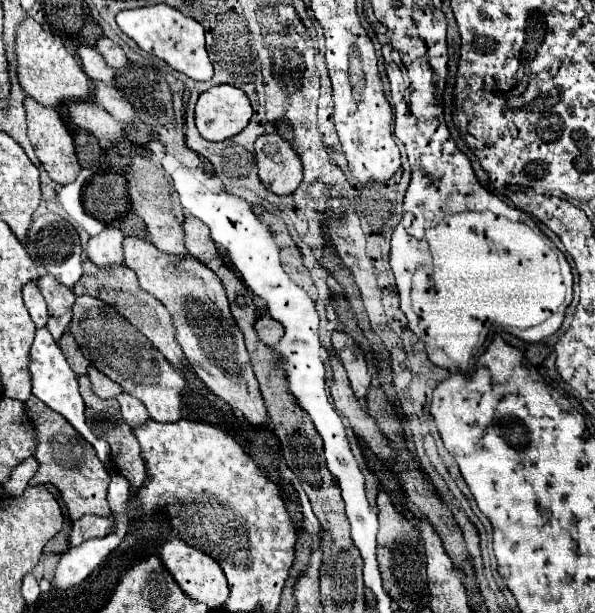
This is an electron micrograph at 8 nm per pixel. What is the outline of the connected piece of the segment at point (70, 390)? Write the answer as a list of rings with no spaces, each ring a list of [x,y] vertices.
[[[38,328],[36,330],[36,338],[30,346],[30,364],[28,364],[28,372],[32,376],[32,396],[36,396],[38,400],[42,400],[50,410],[62,414],[96,450],[100,462],[108,464],[110,458],[108,458],[108,444],[102,440],[102,438],[96,438],[92,434],[92,430],[86,426],[86,418],[84,418],[84,402],[80,398],[80,392],[78,392],[78,380],[76,380],[76,374],[70,370],[62,350],[58,348],[58,344],[52,340],[52,336],[48,334],[46,328]]]

